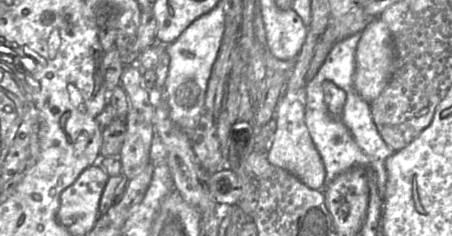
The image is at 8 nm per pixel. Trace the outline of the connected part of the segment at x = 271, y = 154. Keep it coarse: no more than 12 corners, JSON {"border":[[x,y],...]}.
{"border":[[305,89],[276,105],[273,167],[321,190],[325,166],[305,123]]}

